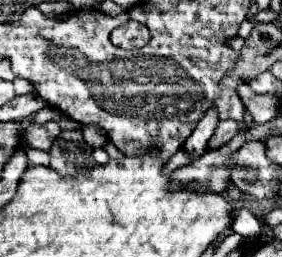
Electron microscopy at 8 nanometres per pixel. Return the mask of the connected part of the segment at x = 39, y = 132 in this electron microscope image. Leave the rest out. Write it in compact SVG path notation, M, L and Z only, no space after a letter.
M30 122L28 128L24 130L24 142L30 148L38 148L38 150L48 150L48 146L52 144L52 138L60 132L56 122L46 122L46 124L36 124Z

